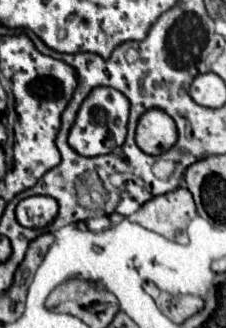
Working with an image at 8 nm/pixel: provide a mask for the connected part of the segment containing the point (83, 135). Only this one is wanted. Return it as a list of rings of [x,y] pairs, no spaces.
[[[106,86],[94,88],[78,110],[76,122],[68,136],[68,144],[80,156],[100,156],[100,154],[118,152],[126,140],[128,114],[130,114],[130,102],[122,92],[114,88],[106,88]]]

